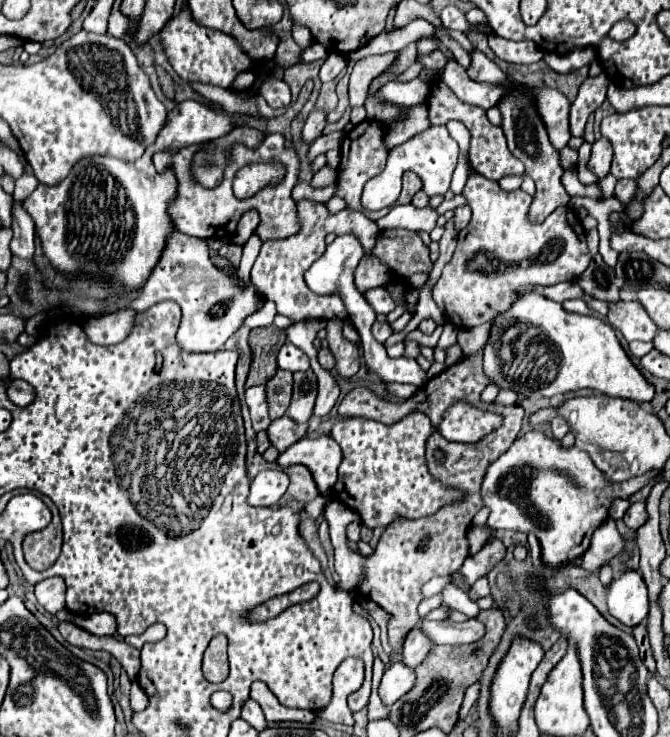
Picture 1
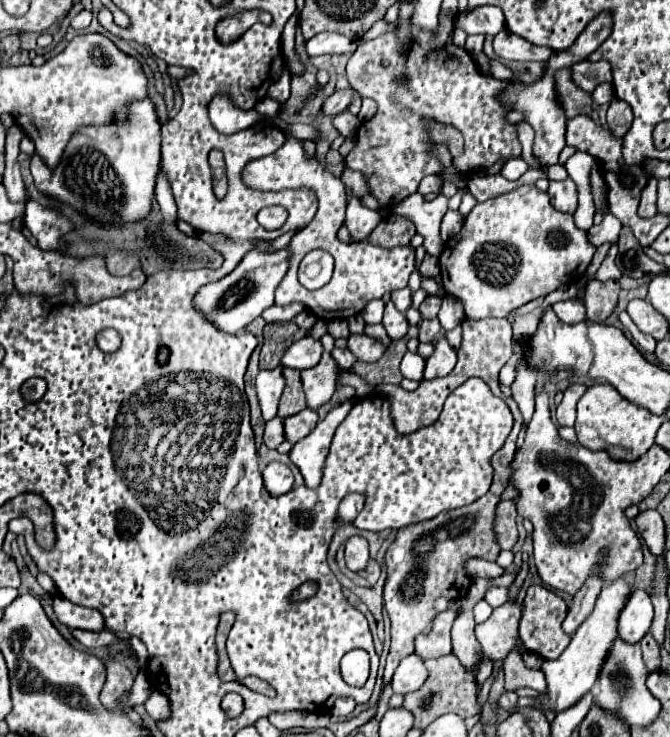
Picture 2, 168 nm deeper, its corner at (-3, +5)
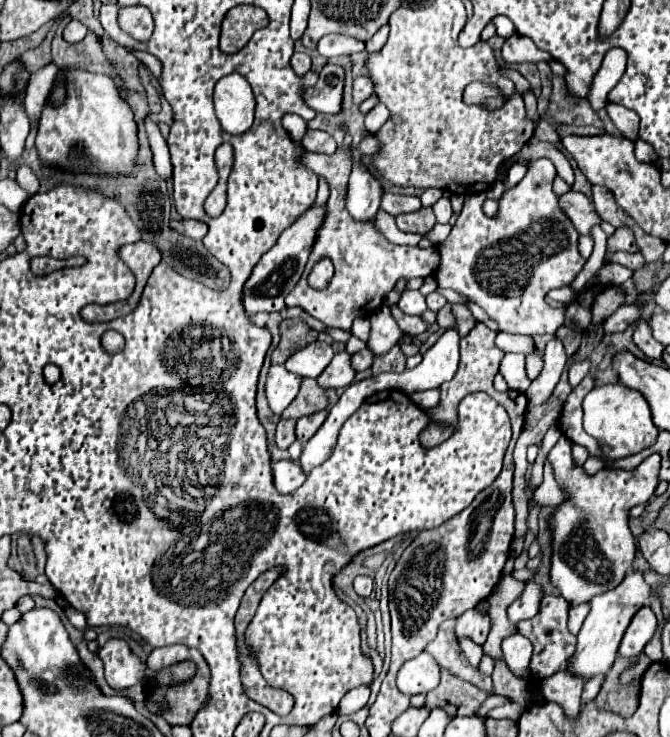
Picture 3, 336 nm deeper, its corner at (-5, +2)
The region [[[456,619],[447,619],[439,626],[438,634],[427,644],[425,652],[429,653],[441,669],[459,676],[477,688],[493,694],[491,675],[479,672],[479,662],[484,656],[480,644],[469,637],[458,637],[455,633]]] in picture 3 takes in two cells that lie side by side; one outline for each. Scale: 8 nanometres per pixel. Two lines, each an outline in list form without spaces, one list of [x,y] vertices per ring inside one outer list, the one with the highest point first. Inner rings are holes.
[[[447,619],[439,626],[438,634],[432,642],[427,644],[425,652],[429,653],[441,669],[459,676],[459,678],[470,682],[477,688],[493,694],[493,682],[491,675],[483,674],[478,669],[473,669],[466,660],[459,647],[458,636],[455,633],[456,619]]]
[[[458,637],[458,641],[459,647],[466,660],[469,661],[473,669],[479,669],[479,662],[481,662],[481,659],[484,656],[481,645],[473,642],[469,637]]]

